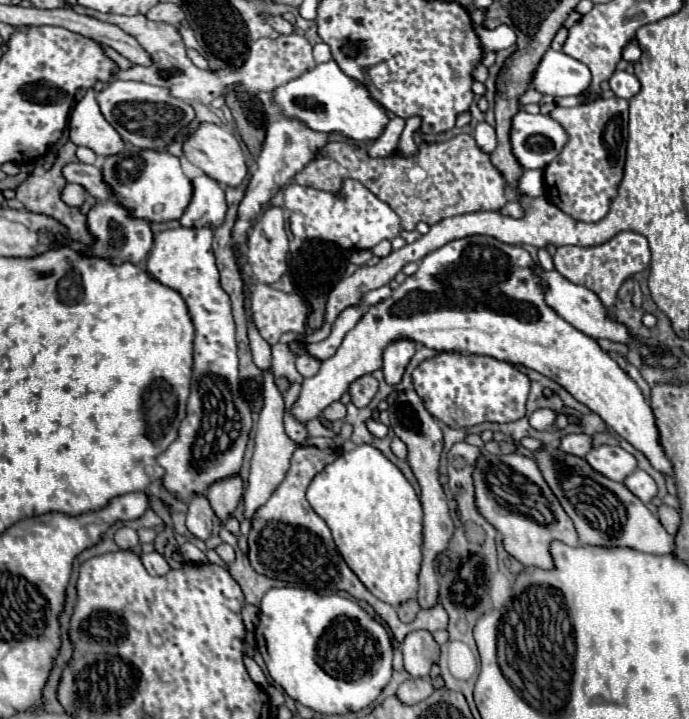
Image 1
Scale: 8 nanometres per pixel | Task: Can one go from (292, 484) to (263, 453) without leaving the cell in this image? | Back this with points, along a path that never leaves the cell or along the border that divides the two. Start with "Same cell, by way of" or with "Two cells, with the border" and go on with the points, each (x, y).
Two cells, with the border (248, 550), (247, 539), (254, 512), (268, 501), (274, 490), (282, 483), (290, 467), (292, 454), (299, 445)

